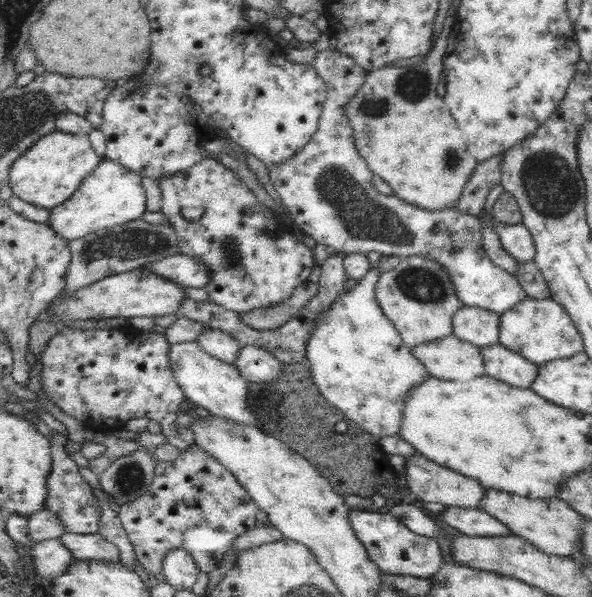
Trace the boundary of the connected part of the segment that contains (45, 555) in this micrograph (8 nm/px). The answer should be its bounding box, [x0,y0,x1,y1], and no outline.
[29,538,77,580]

